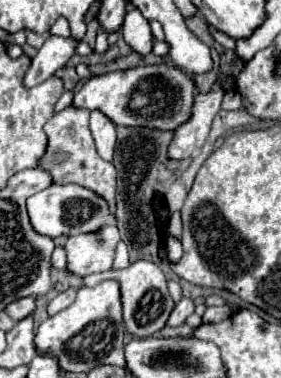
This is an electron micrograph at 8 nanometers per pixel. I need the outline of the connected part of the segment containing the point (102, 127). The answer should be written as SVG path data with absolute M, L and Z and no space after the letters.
M92 111L90 117L90 131L96 141L96 149L102 159L112 161L114 145L116 145L116 125L100 111Z

